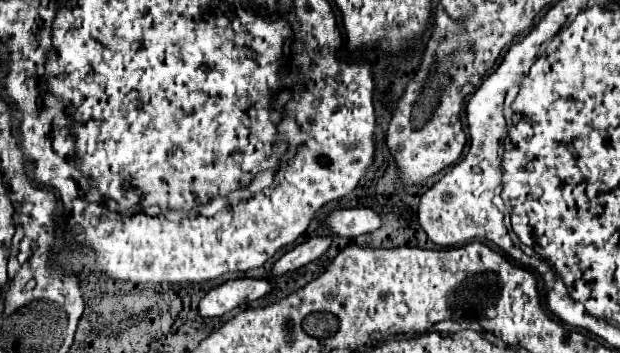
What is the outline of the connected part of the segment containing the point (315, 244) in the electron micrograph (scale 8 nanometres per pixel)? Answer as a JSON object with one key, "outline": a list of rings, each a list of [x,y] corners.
{"outline":[[[314,237],[314,239],[308,239],[300,245],[296,245],[294,249],[286,251],[270,269],[268,275],[272,277],[278,277],[278,275],[284,275],[288,271],[294,271],[298,267],[304,267],[308,263],[312,263],[314,259],[322,257],[322,253],[330,247],[332,239],[330,237]]]}

